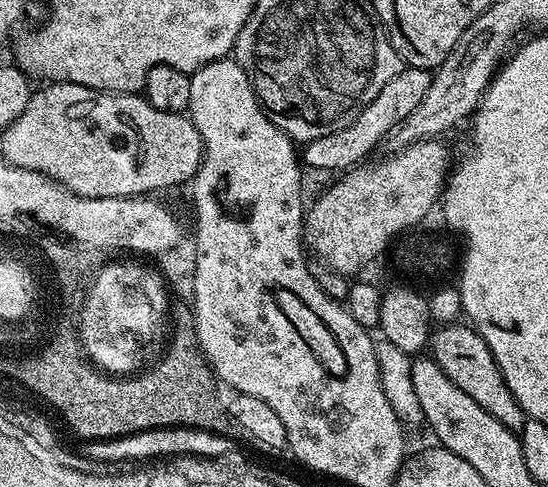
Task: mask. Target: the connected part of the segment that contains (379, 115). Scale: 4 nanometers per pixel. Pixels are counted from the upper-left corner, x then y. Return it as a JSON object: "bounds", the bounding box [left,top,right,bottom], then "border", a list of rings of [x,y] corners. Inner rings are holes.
{"bounds":[304,68,430,172],"border":[[[403,68],[395,76],[391,76],[391,80],[387,80],[387,84],[383,84],[379,96],[375,96],[375,100],[371,100],[371,104],[367,104],[367,108],[363,108],[363,112],[359,112],[359,116],[350,126],[339,132],[331,132],[331,136],[319,136],[319,140],[304,143],[304,165],[308,169],[310,166],[313,170],[348,172],[358,164],[364,163],[370,157],[368,154],[380,142],[384,143],[403,119],[411,116],[415,104],[419,104],[419,100],[423,100],[423,96],[427,92],[430,77],[430,71],[412,68]]]}

